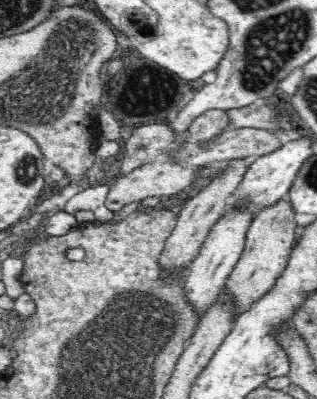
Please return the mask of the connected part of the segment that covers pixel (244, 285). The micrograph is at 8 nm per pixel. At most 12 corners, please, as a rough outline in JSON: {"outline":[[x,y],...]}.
{"outline":[[292,204],[259,210],[225,283],[236,318],[274,286],[298,230]]}

